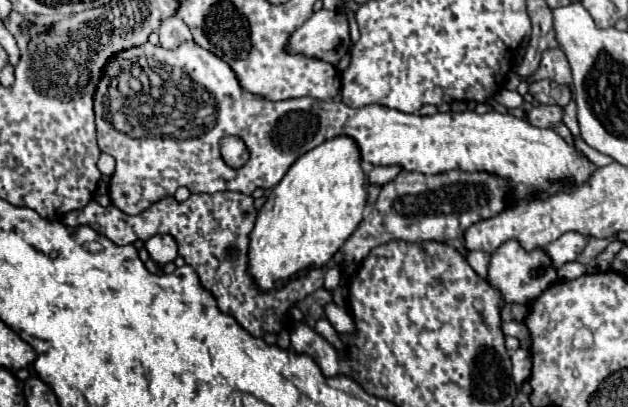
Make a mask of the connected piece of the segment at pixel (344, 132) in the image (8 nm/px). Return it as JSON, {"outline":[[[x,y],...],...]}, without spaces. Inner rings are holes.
{"outline":[[[193,40],[191,42],[185,42],[183,46],[179,46],[177,50],[165,50],[161,46],[153,46],[153,44],[145,44],[141,48],[135,48],[135,50],[125,50],[123,54],[111,58],[111,62],[107,64],[107,70],[97,86],[97,92],[95,92],[95,122],[97,122],[97,144],[99,144],[99,150],[105,152],[105,154],[111,154],[115,160],[117,160],[117,168],[115,168],[115,174],[111,178],[111,184],[109,184],[109,196],[111,196],[111,202],[123,210],[125,214],[141,214],[143,210],[147,210],[147,206],[151,206],[151,202],[157,202],[165,196],[173,196],[175,190],[179,186],[185,186],[189,188],[193,194],[201,194],[201,192],[207,192],[207,194],[215,194],[215,192],[221,192],[221,190],[235,190],[235,192],[243,192],[243,194],[253,194],[255,188],[263,188],[263,190],[269,190],[273,186],[279,184],[279,180],[285,176],[285,172],[289,170],[289,166],[299,158],[303,156],[305,152],[313,150],[315,146],[323,144],[325,140],[329,138],[335,138],[335,136],[351,136],[359,150],[361,150],[361,158],[365,162],[371,162],[375,166],[391,166],[391,164],[399,164],[403,166],[405,170],[411,170],[411,172],[423,172],[423,174],[439,174],[439,172],[447,172],[447,170],[463,170],[463,172],[479,172],[479,170],[485,170],[485,172],[491,172],[491,174],[499,174],[501,178],[507,178],[509,180],[509,186],[511,186],[511,194],[515,196],[517,202],[527,202],[527,200],[533,200],[533,198],[547,198],[563,188],[569,188],[571,184],[579,184],[579,182],[585,182],[593,170],[595,170],[595,164],[591,164],[581,152],[577,152],[575,146],[569,146],[567,142],[563,142],[563,138],[559,138],[559,134],[555,134],[553,130],[547,130],[547,128],[537,128],[537,126],[531,126],[527,120],[523,118],[515,118],[513,114],[499,114],[495,110],[489,110],[485,114],[477,114],[475,110],[465,110],[465,112],[437,112],[433,116],[417,116],[417,114],[403,114],[399,110],[391,110],[387,106],[379,106],[379,104],[371,104],[371,106],[365,106],[365,108],[349,108],[345,106],[343,102],[333,102],[333,100],[327,100],[327,102],[321,102],[321,100],[315,100],[315,98],[291,98],[291,100],[281,100],[281,102],[267,102],[265,98],[259,98],[255,94],[247,94],[233,70],[221,60],[217,58],[215,54],[211,54],[209,50],[197,46]],[[223,136],[241,136],[249,148],[249,162],[245,166],[241,166],[239,170],[235,168],[229,168],[221,154],[219,154],[219,140]]]}

